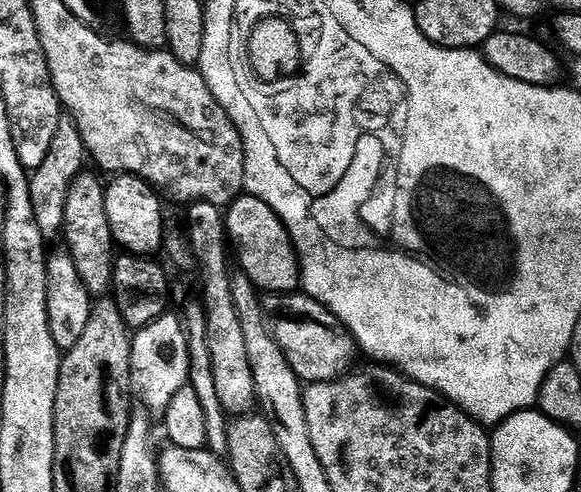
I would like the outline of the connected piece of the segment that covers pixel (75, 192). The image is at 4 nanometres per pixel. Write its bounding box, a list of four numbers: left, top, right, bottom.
[63,174,114,294]

